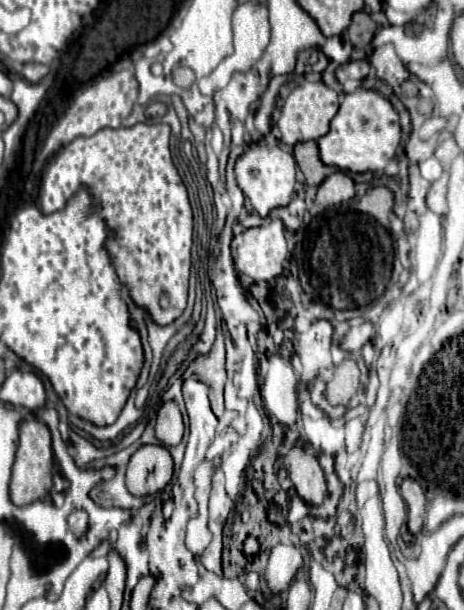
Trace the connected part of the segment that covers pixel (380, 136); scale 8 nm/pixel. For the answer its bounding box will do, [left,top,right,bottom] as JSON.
[317,88,401,172]

